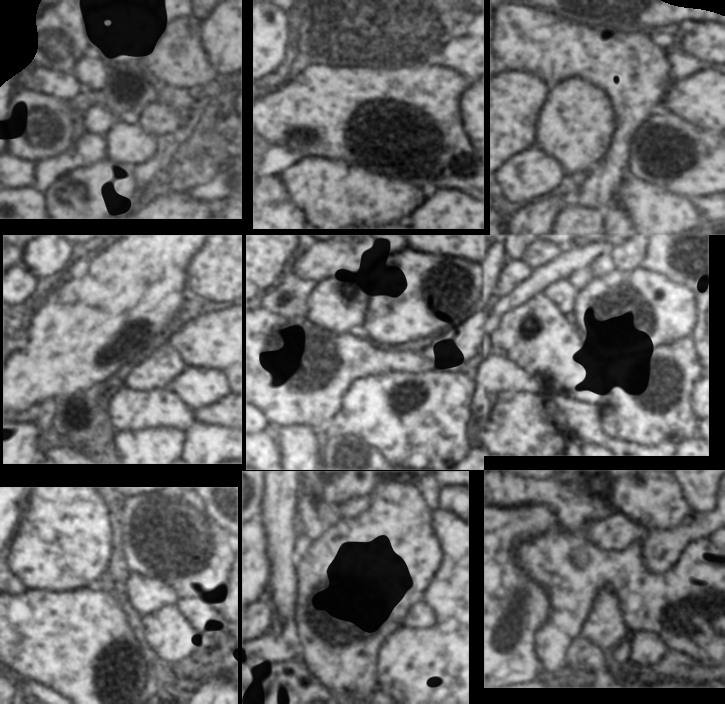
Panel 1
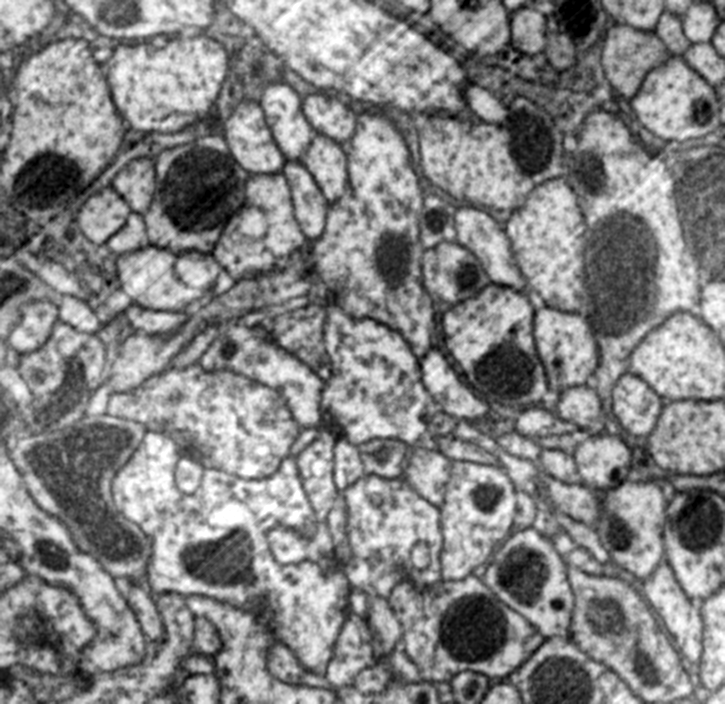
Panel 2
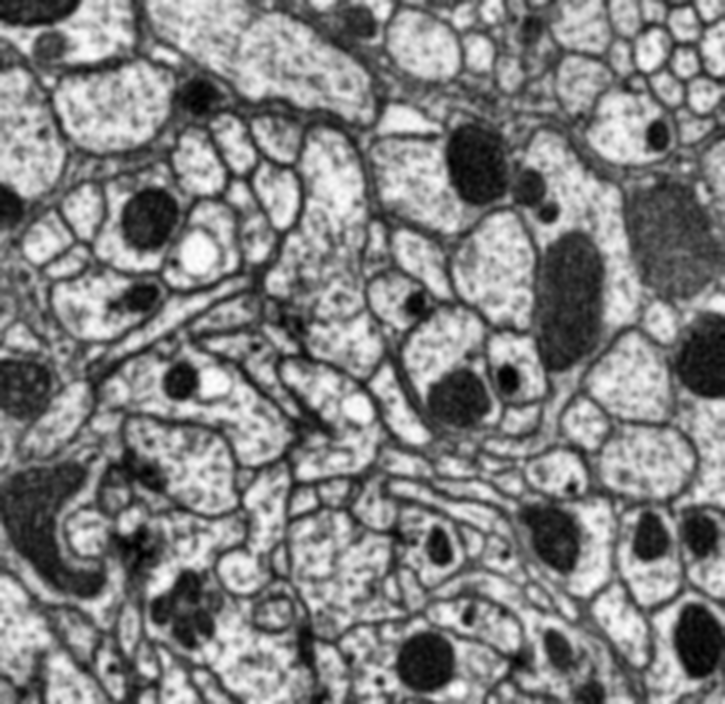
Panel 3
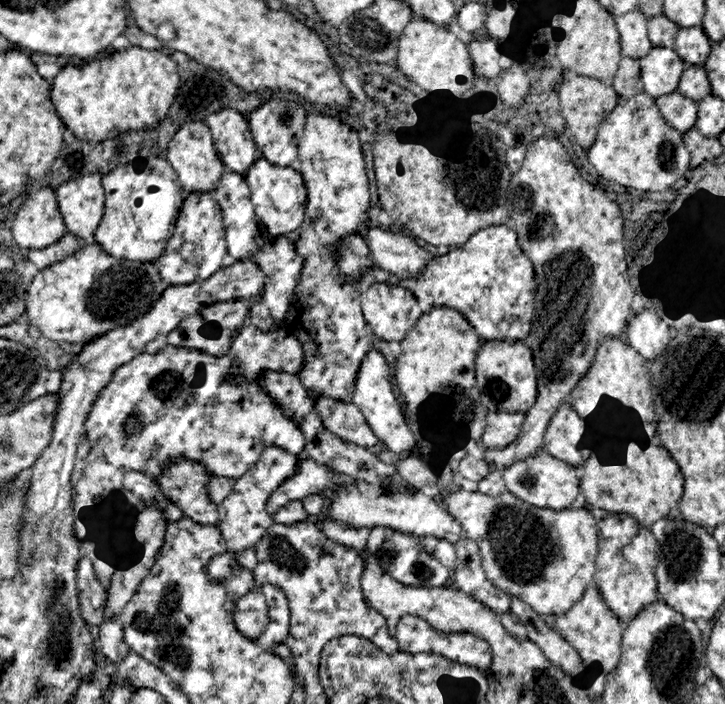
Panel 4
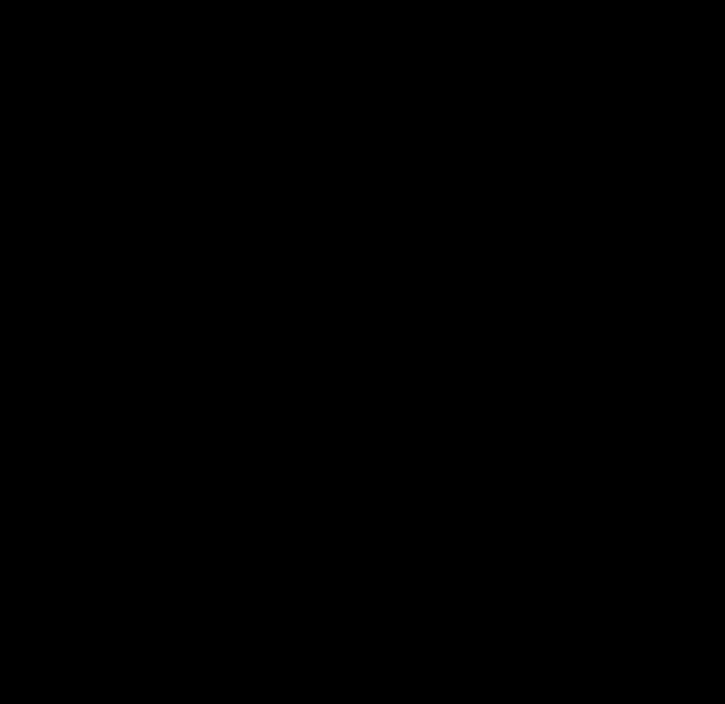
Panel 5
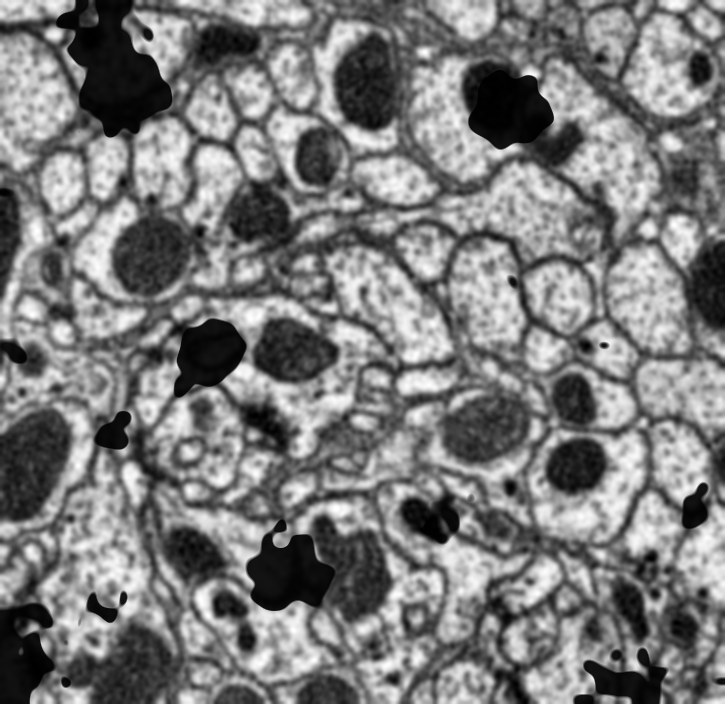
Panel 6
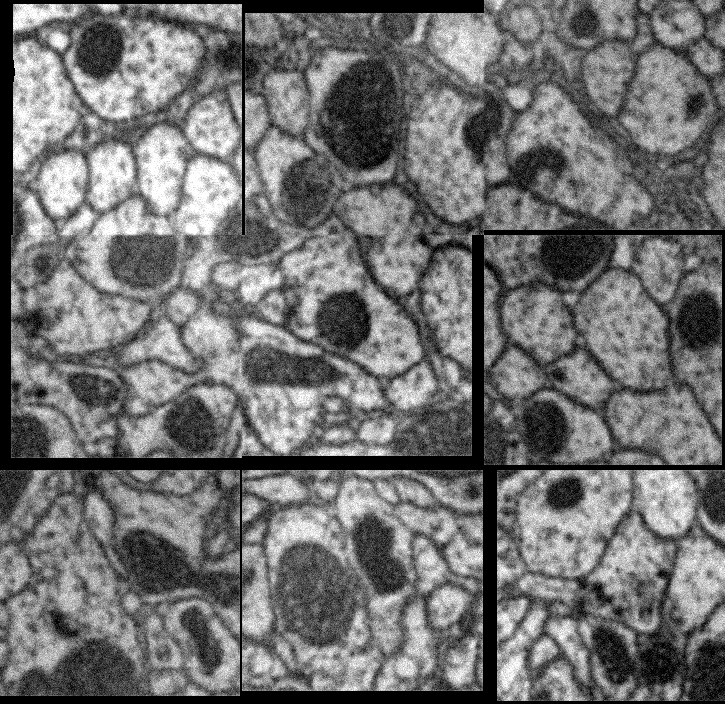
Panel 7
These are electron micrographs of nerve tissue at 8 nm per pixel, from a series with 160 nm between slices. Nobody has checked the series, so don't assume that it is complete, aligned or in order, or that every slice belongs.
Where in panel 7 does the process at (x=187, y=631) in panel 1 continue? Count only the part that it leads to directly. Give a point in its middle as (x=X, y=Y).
(x=62, y=186)

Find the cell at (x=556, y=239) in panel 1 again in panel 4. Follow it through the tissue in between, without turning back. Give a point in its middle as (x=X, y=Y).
(x=547, y=483)

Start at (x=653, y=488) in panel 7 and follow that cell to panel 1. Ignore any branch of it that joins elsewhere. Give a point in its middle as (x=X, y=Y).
(x=672, y=153)

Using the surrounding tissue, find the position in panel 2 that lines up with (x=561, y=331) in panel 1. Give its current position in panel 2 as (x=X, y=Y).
(x=490, y=521)

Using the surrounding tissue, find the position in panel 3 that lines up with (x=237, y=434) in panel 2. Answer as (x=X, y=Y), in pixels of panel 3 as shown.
(x=186, y=468)

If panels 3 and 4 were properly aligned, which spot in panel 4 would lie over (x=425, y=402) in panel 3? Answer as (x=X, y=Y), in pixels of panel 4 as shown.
(x=409, y=417)

